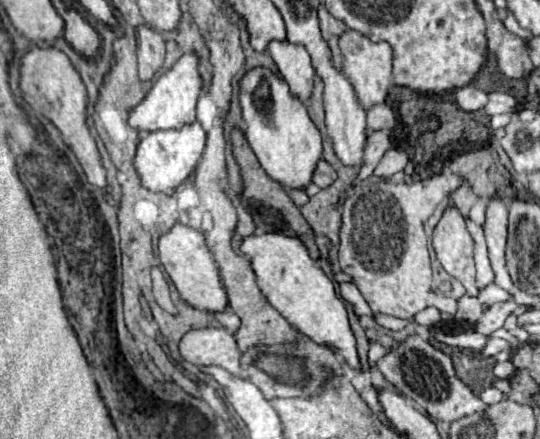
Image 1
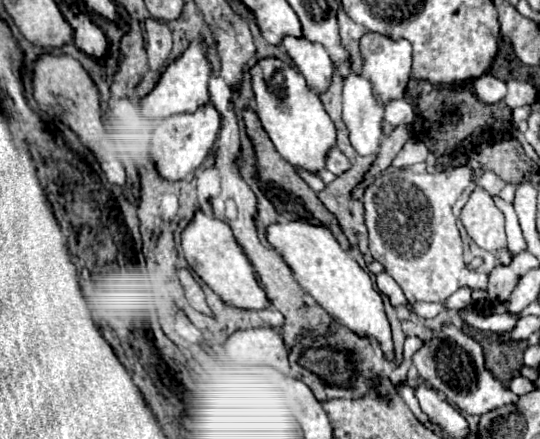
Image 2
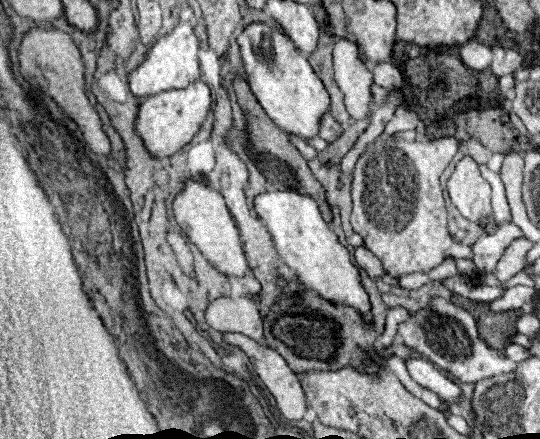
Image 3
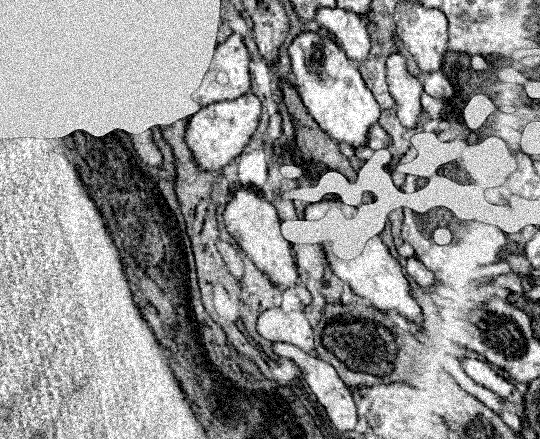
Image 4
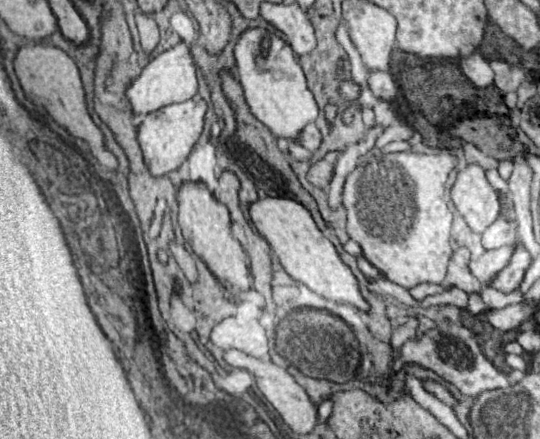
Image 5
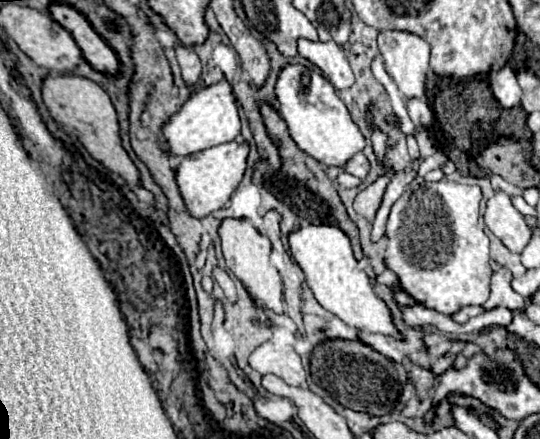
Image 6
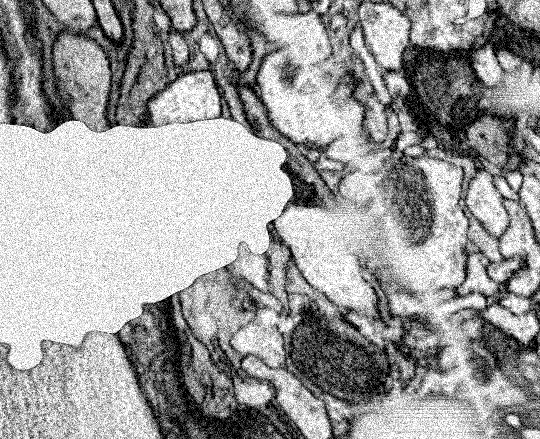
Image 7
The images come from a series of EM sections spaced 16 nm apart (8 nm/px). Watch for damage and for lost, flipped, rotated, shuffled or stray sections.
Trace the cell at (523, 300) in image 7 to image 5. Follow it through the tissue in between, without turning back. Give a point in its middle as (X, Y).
(496, 299)

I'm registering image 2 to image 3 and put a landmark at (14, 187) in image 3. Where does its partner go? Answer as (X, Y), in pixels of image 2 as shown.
(28, 219)

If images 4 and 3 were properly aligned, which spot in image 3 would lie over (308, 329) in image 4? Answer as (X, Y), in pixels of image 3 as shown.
(256, 318)

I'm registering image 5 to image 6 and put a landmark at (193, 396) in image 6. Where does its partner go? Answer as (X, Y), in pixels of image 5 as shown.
(155, 368)

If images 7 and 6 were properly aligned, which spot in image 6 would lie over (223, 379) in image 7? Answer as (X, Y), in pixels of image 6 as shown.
(242, 396)

